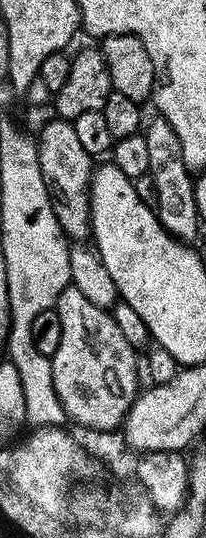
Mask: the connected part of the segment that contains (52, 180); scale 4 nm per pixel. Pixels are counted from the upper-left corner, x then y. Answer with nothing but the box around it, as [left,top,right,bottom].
[36,118,95,241]

